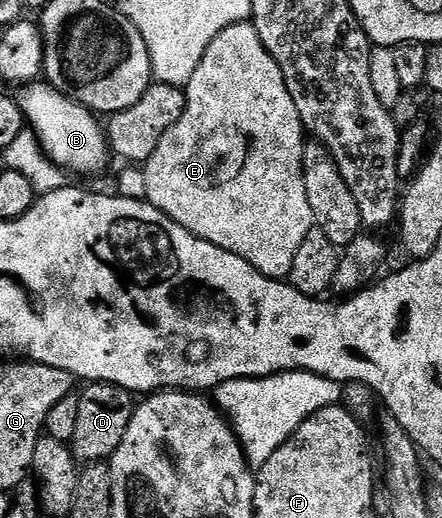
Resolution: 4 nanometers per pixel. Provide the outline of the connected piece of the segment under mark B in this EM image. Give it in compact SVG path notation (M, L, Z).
M30 82L25 85L22 93L17 93L18 105L22 107L22 115L25 116L28 128L38 136L42 149L50 161L58 165L67 173L79 172L82 176L94 176L106 168L106 163L112 160L110 142L106 139L105 127L100 123L99 117L85 108L83 104L77 104L75 100L68 99L62 92L56 91L51 84L45 82Z

